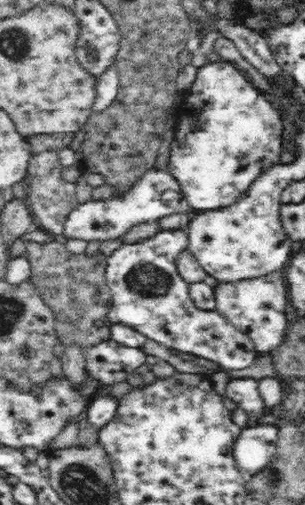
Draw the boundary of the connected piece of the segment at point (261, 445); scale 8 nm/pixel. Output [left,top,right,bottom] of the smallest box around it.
[232,426,277,478]

